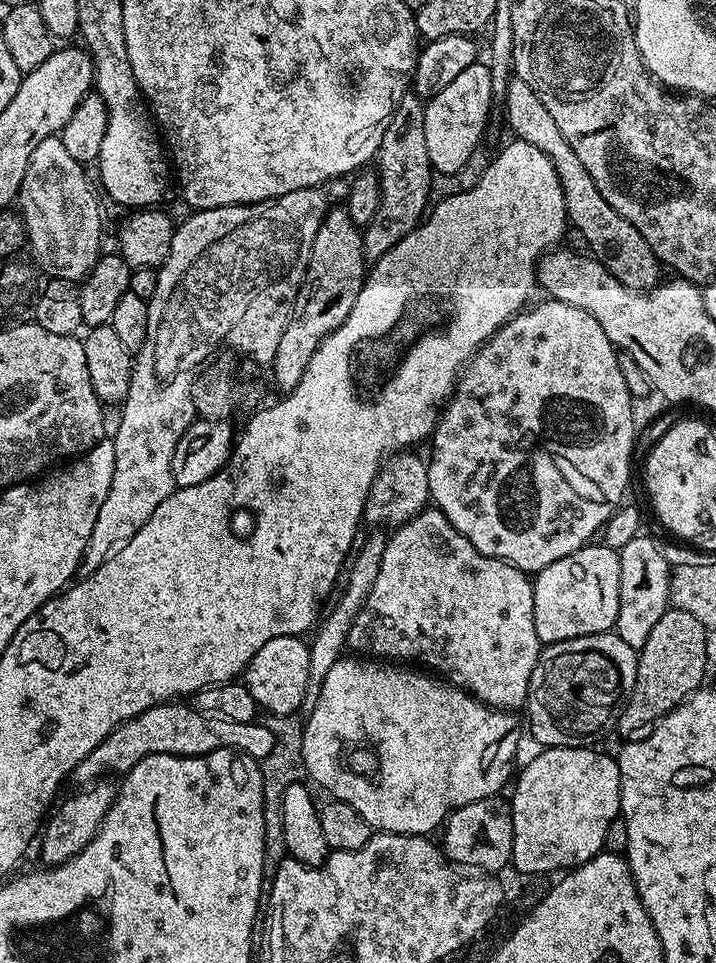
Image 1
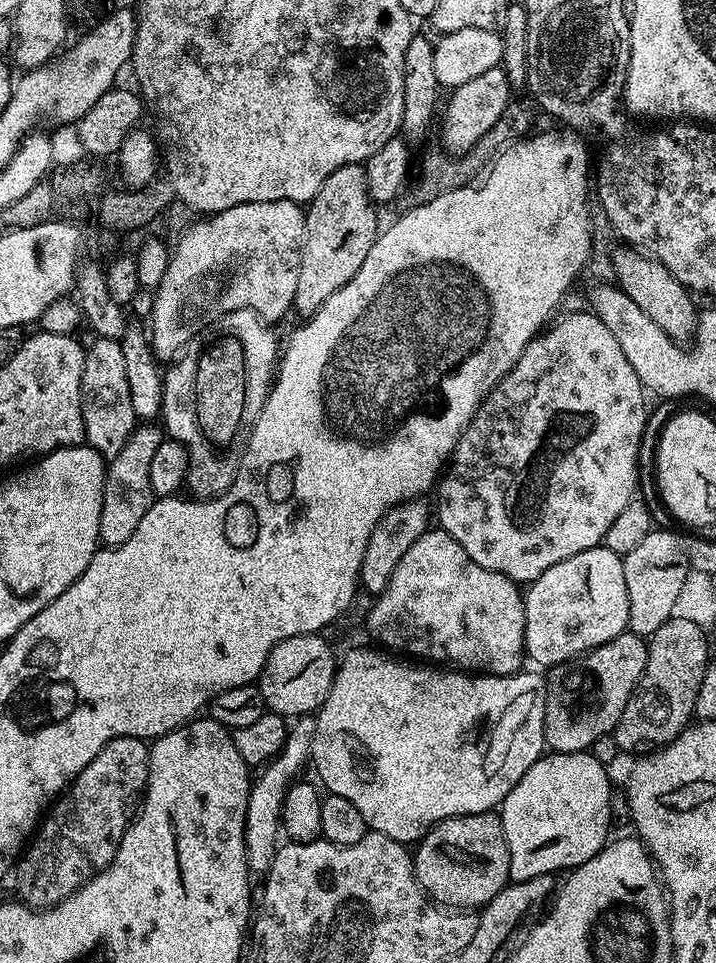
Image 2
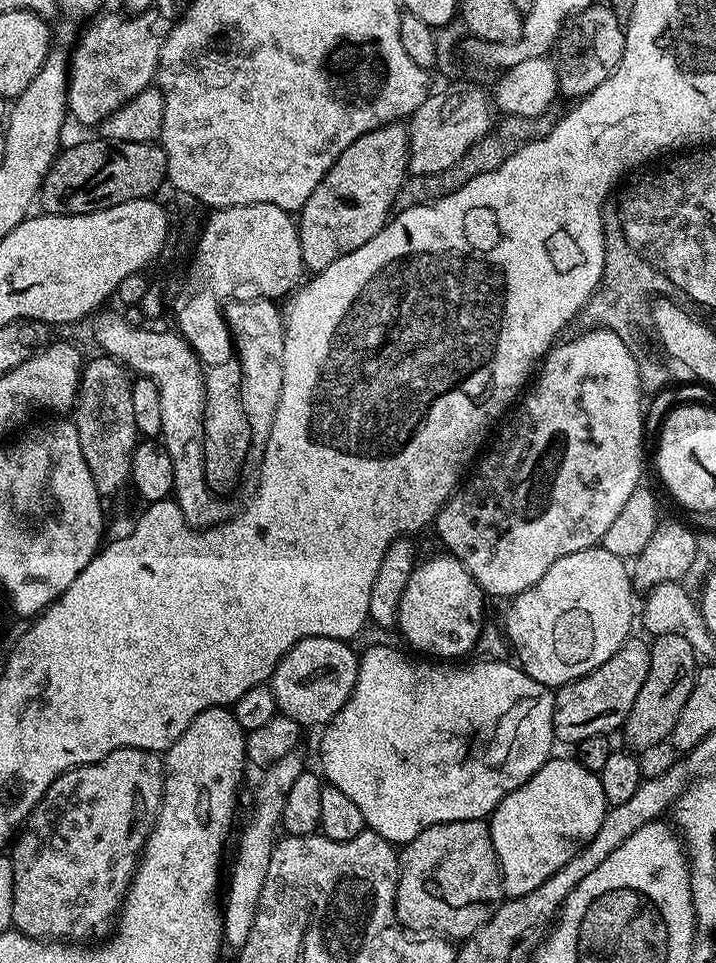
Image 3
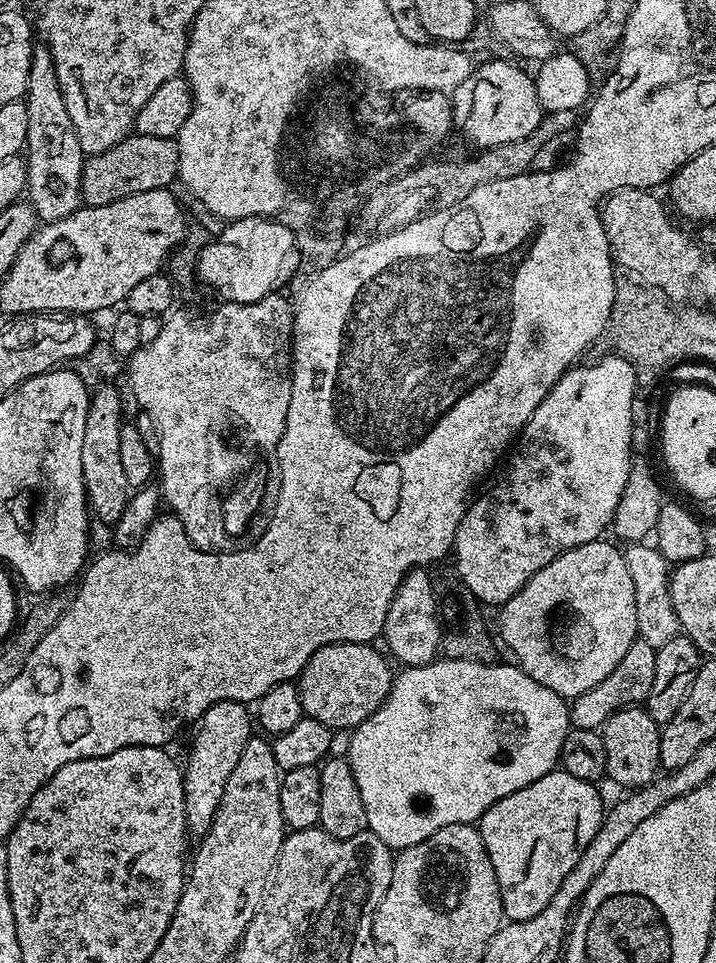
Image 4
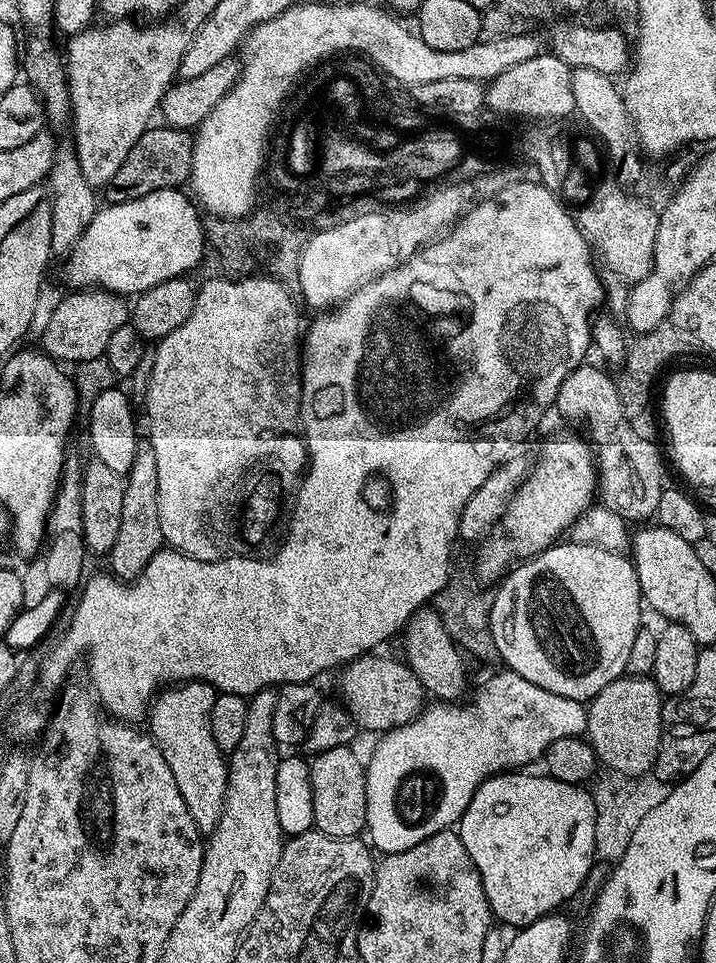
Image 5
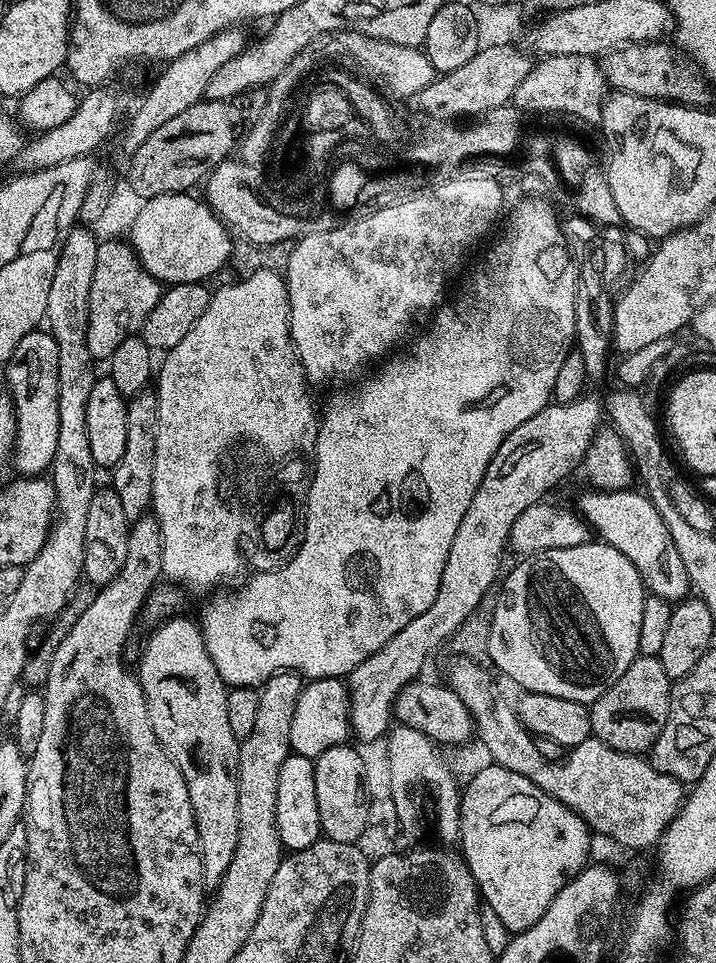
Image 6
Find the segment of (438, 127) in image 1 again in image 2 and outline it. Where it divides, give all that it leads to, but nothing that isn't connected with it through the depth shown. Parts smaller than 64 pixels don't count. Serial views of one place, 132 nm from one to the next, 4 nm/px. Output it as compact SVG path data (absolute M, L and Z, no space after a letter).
M503 67L486 70L486 74L478 74L478 78L470 78L470 82L462 82L462 86L451 89L449 96L452 97L449 100L447 97L442 108L442 119L439 121L443 151L454 156L468 152L470 146L474 146L474 142L478 142L478 138L482 138L482 134L486 134L486 130L490 130L494 122L498 122L498 118L502 118L513 99L512 95L514 89Z

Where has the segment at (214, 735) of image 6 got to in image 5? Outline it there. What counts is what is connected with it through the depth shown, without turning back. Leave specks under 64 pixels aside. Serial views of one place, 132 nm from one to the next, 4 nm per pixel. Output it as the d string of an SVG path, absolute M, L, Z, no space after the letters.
M189 680L165 687L152 701L150 709L150 735L152 741L162 750L162 758L166 758L166 766L170 766L170 774L174 774L174 782L178 782L178 791L182 793L182 802L186 802L186 810L190 810L190 818L194 818L196 828L201 834L211 834L222 818L222 810L226 802L228 789L228 760L226 753L214 742L214 730L210 730L210 710L214 710L217 691L200 680Z

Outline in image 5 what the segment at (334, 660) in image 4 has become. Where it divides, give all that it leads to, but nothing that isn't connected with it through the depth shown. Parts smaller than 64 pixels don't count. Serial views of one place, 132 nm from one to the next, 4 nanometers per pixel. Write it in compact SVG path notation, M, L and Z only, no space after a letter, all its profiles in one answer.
M381 654L360 656L343 665L340 676L340 696L345 708L354 718L357 729L383 734L398 726L406 726L426 707L422 682L412 673L403 659L391 660Z

